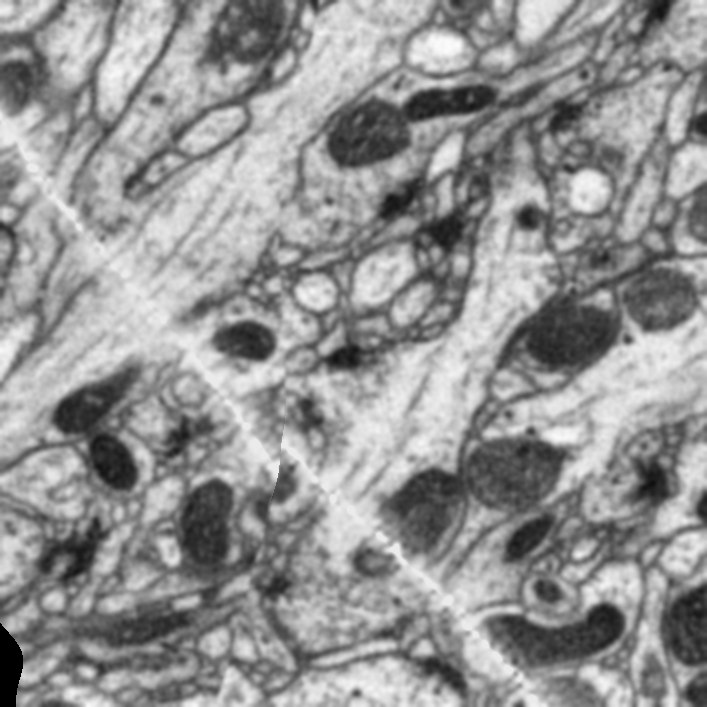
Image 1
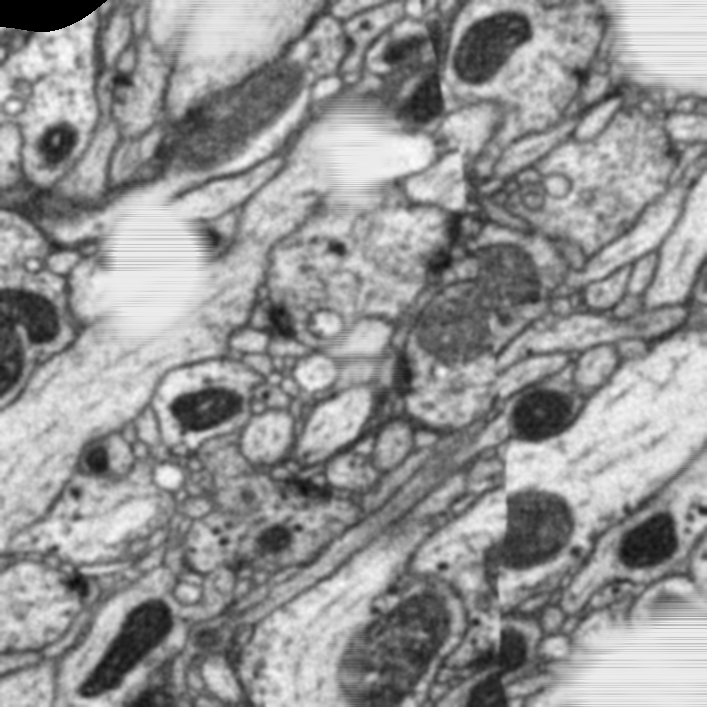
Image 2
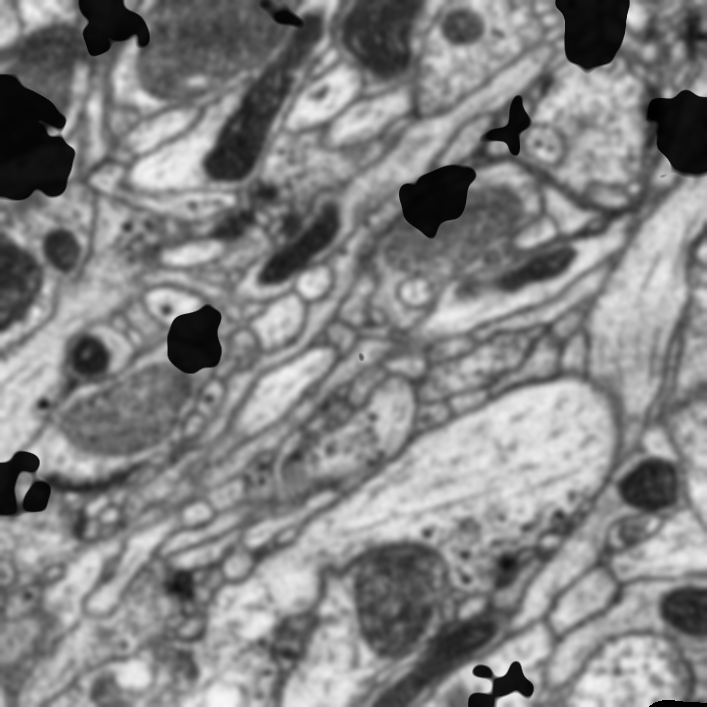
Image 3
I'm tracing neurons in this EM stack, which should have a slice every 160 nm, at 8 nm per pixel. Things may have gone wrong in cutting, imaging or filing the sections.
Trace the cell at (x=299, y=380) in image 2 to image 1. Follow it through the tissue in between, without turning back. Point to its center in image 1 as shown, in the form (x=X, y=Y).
(x=318, y=291)

